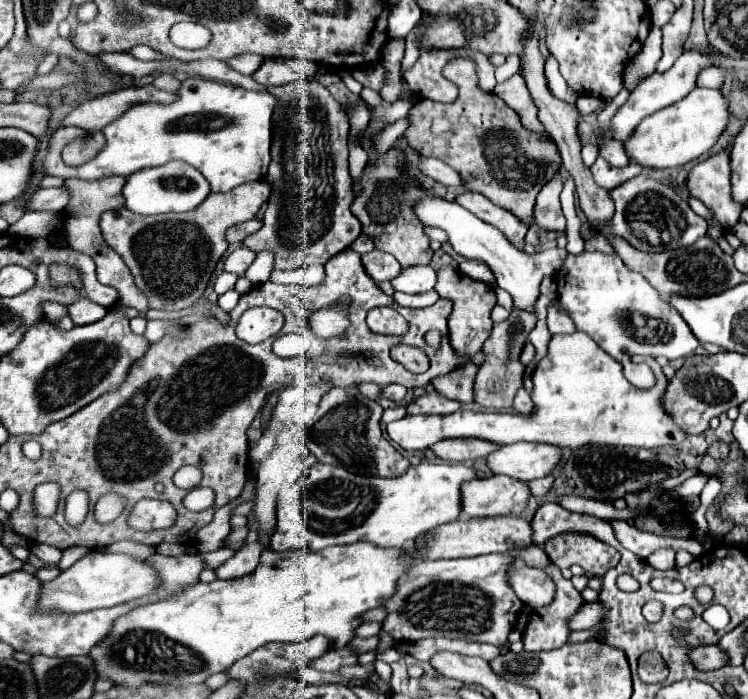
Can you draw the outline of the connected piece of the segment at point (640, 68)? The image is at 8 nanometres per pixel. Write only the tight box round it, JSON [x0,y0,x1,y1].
[624,26,662,92]

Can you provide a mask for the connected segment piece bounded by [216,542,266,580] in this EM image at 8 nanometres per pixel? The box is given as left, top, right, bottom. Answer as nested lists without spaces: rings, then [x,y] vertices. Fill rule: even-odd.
[[[254,542],[254,544],[244,546],[226,564],[222,564],[216,570],[218,578],[230,580],[230,578],[240,578],[240,576],[246,576],[246,574],[254,572],[254,568],[258,566],[258,558],[264,550],[266,550],[266,546],[262,542]]]

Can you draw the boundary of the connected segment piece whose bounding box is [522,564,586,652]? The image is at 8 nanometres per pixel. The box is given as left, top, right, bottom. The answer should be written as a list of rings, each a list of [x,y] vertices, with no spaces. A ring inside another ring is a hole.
[[[550,564],[550,566],[546,568],[546,572],[554,578],[554,582],[556,582],[556,586],[558,586],[558,594],[556,594],[556,598],[554,598],[554,602],[552,602],[550,606],[531,612],[526,630],[522,632],[524,650],[532,650],[532,652],[534,652],[534,650],[552,650],[552,648],[560,648],[562,644],[566,644],[566,640],[568,640],[568,636],[570,636],[570,626],[568,626],[568,622],[570,622],[570,618],[586,604],[584,598],[582,598],[582,594],[572,586],[570,580],[566,580],[566,578],[562,576],[562,572],[560,572],[558,566]]]

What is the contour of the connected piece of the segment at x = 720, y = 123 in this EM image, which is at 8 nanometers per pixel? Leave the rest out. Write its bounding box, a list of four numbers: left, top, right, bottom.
[626,88,730,168]

